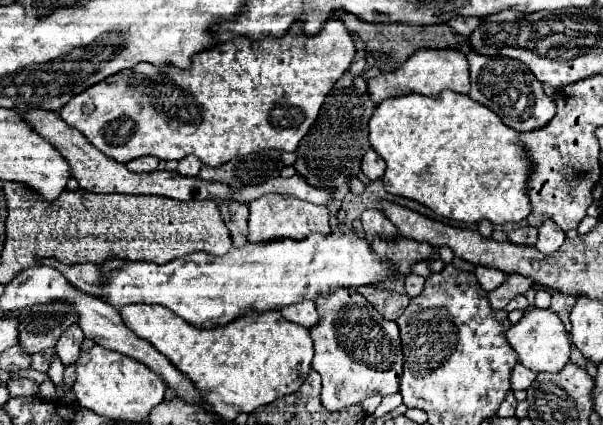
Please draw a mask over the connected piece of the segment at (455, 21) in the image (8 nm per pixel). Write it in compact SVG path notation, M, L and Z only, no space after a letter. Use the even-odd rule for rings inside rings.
M454 16L454 18L450 18L448 22L446 22L450 28L454 28L458 34L462 34L462 36L468 36L470 32L474 32L476 30L476 26L480 24L476 18L464 18L464 16Z

